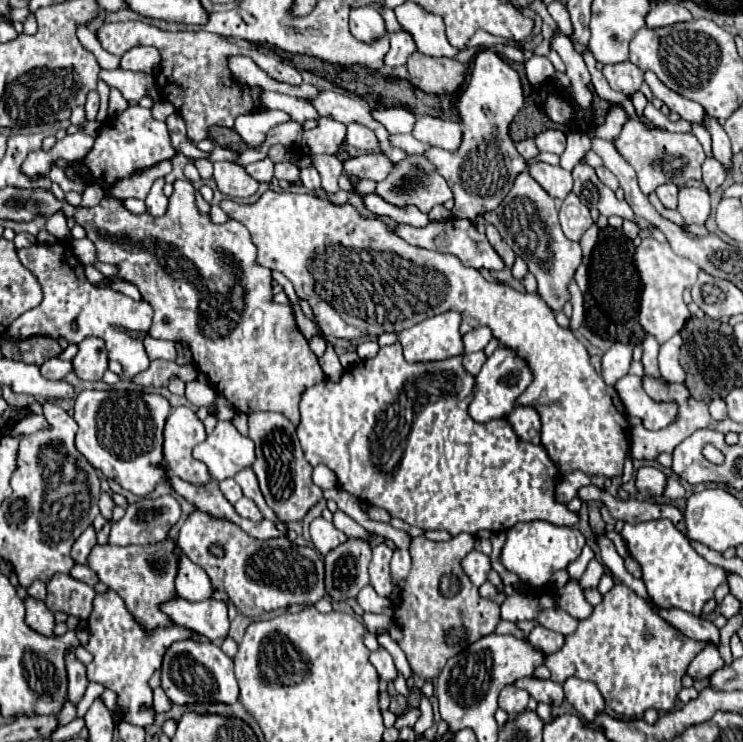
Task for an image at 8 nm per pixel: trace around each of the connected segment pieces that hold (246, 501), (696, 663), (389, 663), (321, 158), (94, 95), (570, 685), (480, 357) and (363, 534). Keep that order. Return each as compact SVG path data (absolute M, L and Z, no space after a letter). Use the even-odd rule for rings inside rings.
M240 498L240 500L234 504L234 508L238 510L238 514L240 514L242 518L248 518L248 520L258 522L258 520L262 520L262 518L264 518L264 516L262 516L262 512L258 510L256 502L254 502L254 500L250 500L250 498Z
M708 644L708 646L690 662L688 674L690 674L692 678L708 678L714 670L718 670L718 668L722 668L722 666L724 666L724 660L722 660L718 648L712 646L712 644Z
M380 648L380 650L372 652L372 654L370 654L370 662L372 662L372 666L376 668L376 672L378 672L378 676L380 676L382 680L390 682L390 680L394 680L394 678L396 678L394 660L392 660L392 656L390 656L384 648Z
M314 154L314 166L322 176L322 188L326 192L338 192L338 178L342 174L342 162L328 154Z
M90 92L88 94L88 100L86 100L86 117L88 121L95 120L96 114L98 114L98 108L100 108L100 96L98 92Z
M572 676L564 682L564 694L566 700L580 712L580 716L586 722L590 722L590 718L594 718L596 712L604 710L604 698L594 686L594 682L586 682Z
M480 350L480 352L474 352L474 354L466 354L464 356L464 366L470 374L478 374L478 370L482 368L482 364L486 362L486 354Z
M336 510L334 512L334 526L338 528L338 530L342 530L346 536L352 536L352 538L368 538L368 532L360 526L360 524L356 524L348 514L344 514L342 510Z

